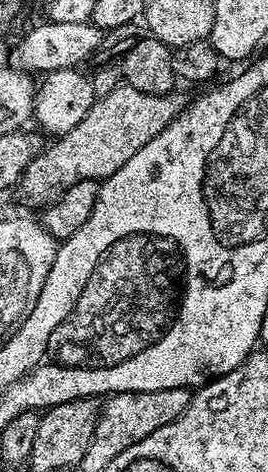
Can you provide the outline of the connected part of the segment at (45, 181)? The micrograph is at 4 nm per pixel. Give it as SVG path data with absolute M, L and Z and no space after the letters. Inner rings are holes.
M129 85L113 88L113 92L100 94L95 103L81 116L81 120L68 134L60 134L51 147L36 154L35 159L23 171L21 187L23 198L31 206L46 208L70 195L80 182L95 182L113 176L153 136L157 136L185 108L179 92L150 94Z

